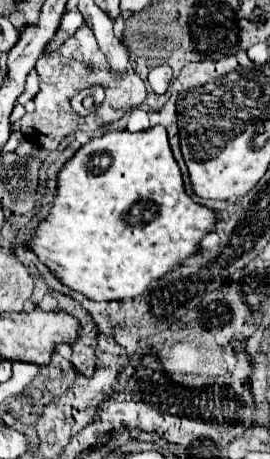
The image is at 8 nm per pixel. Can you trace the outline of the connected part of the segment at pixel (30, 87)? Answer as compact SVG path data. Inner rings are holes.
M31 69L27 75L27 83L25 83L25 91L19 95L19 103L25 105L29 99L33 99L37 95L37 71Z

